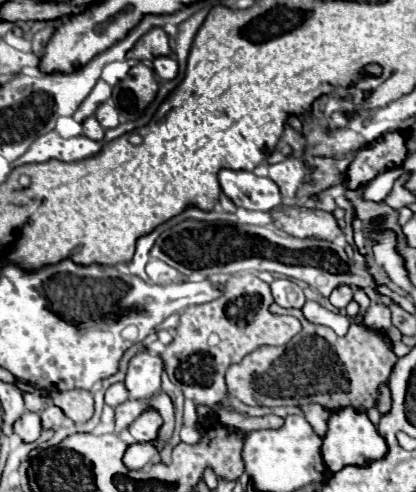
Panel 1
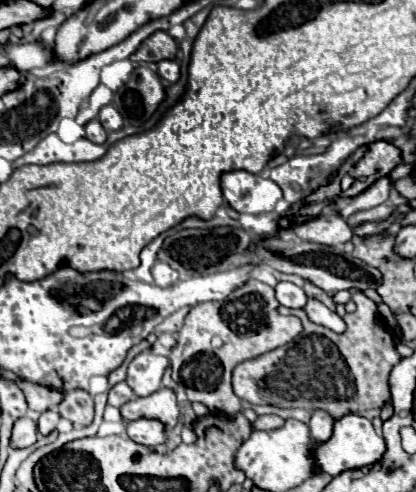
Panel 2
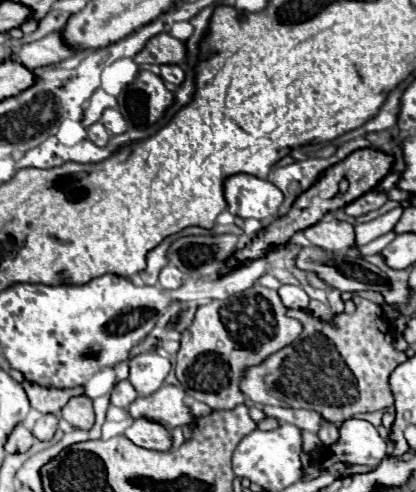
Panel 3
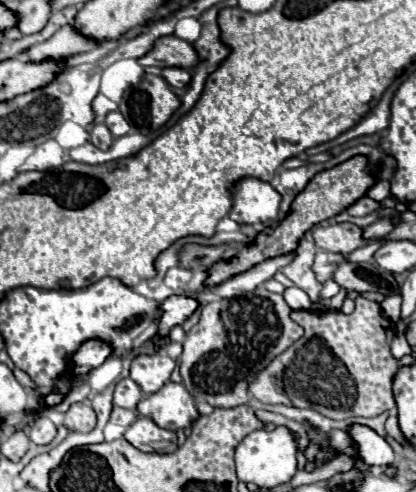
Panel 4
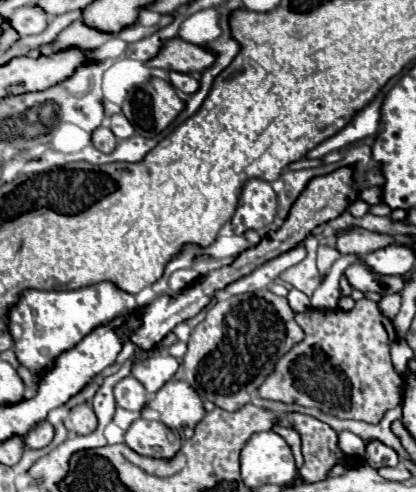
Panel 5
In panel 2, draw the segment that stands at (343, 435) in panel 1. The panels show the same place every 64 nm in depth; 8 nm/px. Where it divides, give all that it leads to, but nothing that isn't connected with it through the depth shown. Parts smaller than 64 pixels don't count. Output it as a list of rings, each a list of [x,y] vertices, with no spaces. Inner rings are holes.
[[[344,414],[342,418],[334,420],[334,430],[330,440],[322,442],[316,450],[316,460],[318,466],[322,468],[322,472],[330,474],[330,476],[338,476],[340,472],[348,470],[348,468],[362,468],[368,464],[378,462],[386,452],[386,442],[382,436],[376,434],[372,422],[360,414]]]

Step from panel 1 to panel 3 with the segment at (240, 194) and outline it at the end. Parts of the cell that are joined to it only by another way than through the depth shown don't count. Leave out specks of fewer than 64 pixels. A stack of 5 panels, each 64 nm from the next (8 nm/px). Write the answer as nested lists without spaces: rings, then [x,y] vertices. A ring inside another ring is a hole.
[[[234,174],[224,182],[224,196],[228,210],[240,218],[264,220],[276,216],[282,204],[282,192],[268,180],[260,180],[250,174]]]

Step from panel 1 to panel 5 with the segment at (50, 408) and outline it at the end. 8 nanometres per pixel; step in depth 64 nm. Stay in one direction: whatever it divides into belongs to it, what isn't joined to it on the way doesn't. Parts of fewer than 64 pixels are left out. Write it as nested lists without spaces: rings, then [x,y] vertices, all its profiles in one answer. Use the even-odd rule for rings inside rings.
[[[38,422],[26,436],[24,436],[24,442],[26,442],[26,446],[30,446],[30,448],[44,448],[44,446],[48,446],[50,442],[52,442],[52,438],[54,438],[54,428],[52,428],[52,424],[50,422]]]

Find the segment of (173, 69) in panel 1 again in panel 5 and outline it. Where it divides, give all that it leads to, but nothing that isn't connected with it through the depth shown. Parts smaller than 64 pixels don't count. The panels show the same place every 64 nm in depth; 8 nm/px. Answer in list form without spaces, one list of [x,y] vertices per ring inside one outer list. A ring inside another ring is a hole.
[[[168,72],[170,76],[170,84],[178,90],[182,90],[184,94],[194,94],[198,90],[198,80],[190,74],[182,74],[182,72]]]

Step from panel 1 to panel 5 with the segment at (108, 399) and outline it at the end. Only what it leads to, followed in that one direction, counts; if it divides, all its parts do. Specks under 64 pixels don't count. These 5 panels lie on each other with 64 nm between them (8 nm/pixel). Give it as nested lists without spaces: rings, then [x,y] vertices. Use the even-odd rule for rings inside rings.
[[[128,376],[114,386],[114,398],[116,398],[116,404],[120,408],[142,410],[142,406],[148,400],[148,394],[144,392],[144,386],[136,378]]]

